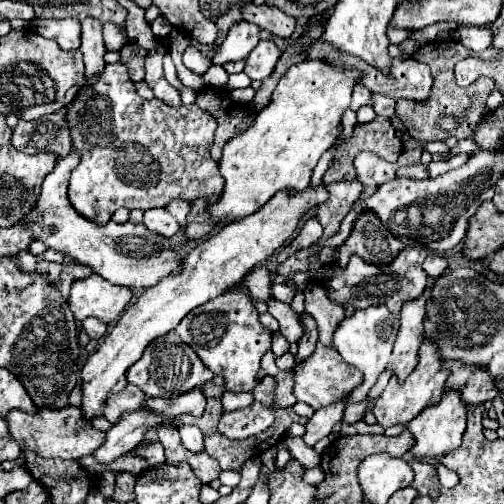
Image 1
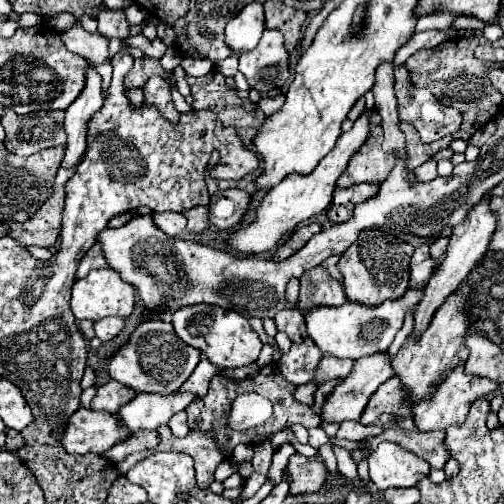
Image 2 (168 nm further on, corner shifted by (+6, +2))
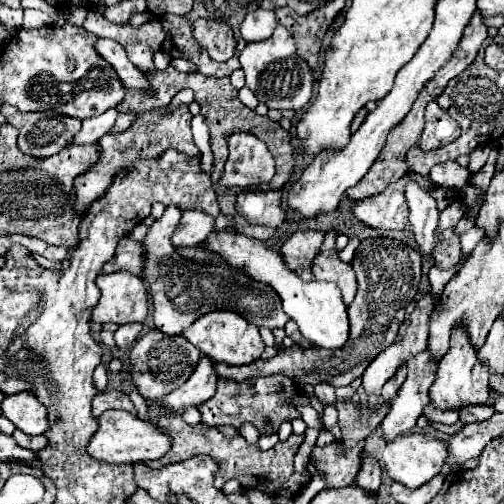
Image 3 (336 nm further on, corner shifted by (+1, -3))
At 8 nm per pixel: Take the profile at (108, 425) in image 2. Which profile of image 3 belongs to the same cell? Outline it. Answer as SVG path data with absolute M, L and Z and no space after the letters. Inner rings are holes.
M105 411L99 419L99 429L89 441L89 455L107 463L137 463L161 459L171 449L171 437L153 421L143 421L127 411Z

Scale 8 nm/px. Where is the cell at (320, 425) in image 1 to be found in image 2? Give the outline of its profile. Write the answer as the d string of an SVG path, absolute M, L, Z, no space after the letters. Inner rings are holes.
M376 354L376 356L366 356L366 358L358 358L354 362L354 368L350 372L348 378L344 378L340 384L336 384L330 394L324 398L322 404L322 414L320 420L322 422L344 422L344 420L358 420L364 406L368 404L368 398L376 392L376 388L386 382L388 378L394 376L394 370L390 366L390 358L388 354Z

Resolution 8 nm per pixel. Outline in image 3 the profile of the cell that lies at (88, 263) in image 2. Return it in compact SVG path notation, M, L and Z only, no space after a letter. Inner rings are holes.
M123 237L117 245L117 253L115 257L103 267L103 273L113 273L113 271L129 271L135 275L143 273L143 265L145 265L145 251L141 243L135 243L129 237Z

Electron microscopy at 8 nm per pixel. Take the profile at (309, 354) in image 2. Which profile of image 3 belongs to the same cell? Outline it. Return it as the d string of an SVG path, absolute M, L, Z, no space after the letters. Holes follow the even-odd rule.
M315 385L315 395L323 405L331 405L335 403L335 389L331 385Z

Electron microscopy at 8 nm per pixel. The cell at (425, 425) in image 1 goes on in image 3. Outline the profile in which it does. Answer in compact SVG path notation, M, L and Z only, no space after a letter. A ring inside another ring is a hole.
M455 325L451 333L451 347L447 355L441 359L437 379L431 387L431 401L439 409L451 409L469 403L487 403L487 399L489 399L489 369L487 365L483 365L483 361L477 359L477 351L473 349L467 337L467 329L463 329L463 325Z

